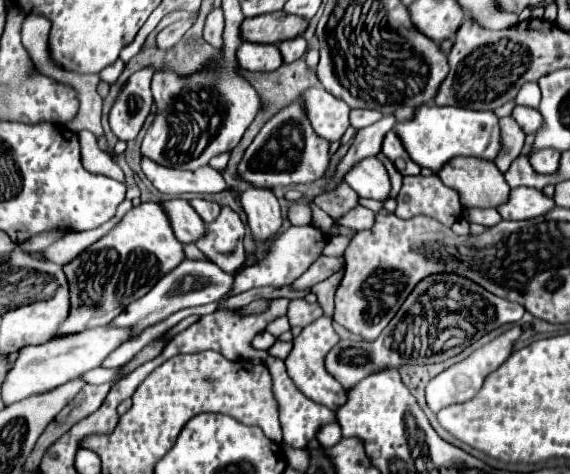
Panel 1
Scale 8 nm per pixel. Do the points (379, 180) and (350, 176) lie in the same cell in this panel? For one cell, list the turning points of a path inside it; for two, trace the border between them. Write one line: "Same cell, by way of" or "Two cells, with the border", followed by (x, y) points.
Same cell, by way of (364, 178)

